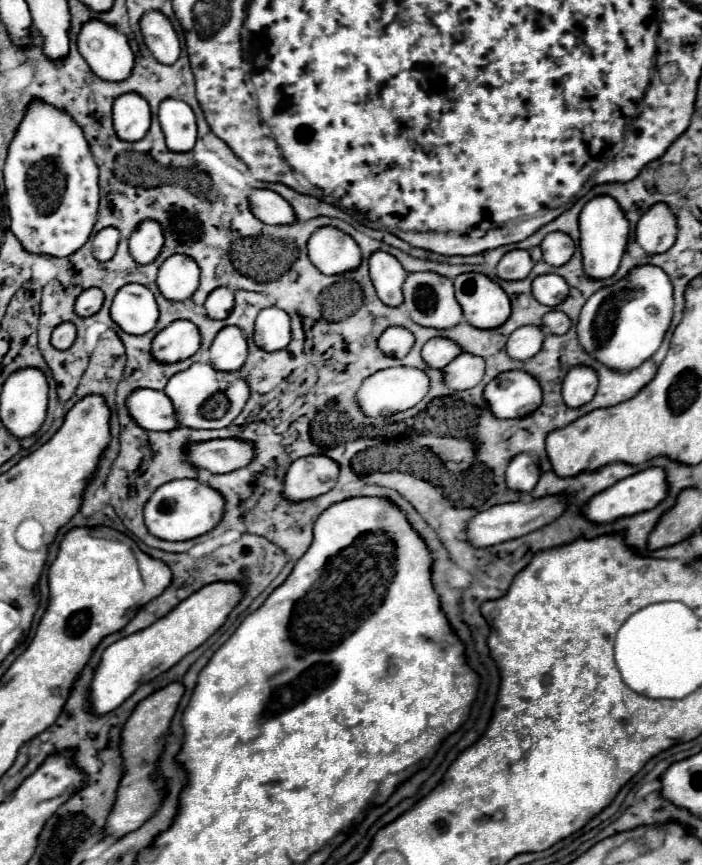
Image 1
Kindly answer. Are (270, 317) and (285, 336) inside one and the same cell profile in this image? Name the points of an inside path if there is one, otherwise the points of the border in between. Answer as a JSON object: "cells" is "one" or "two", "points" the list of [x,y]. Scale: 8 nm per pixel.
{"cells":"one","points":[[279,327]]}

